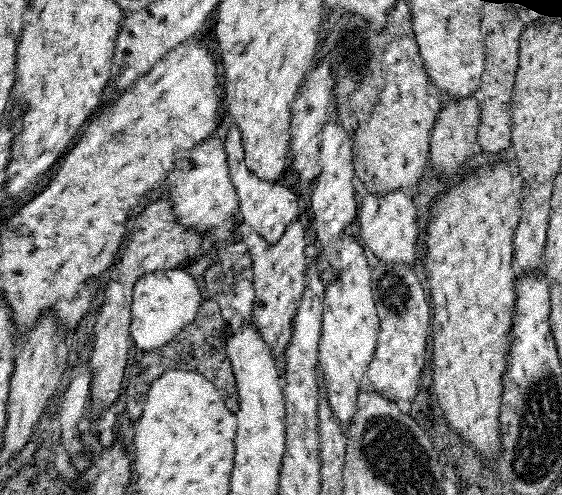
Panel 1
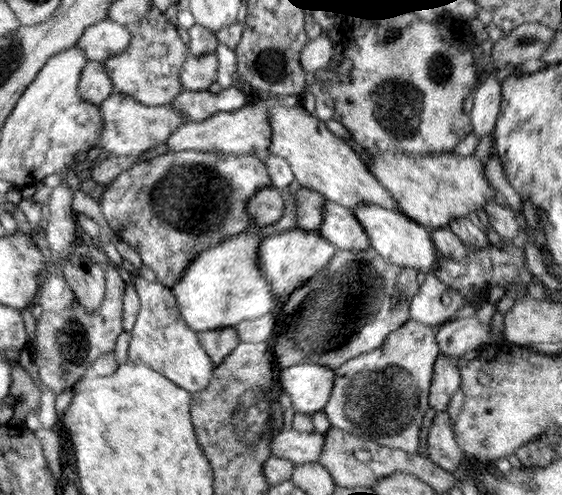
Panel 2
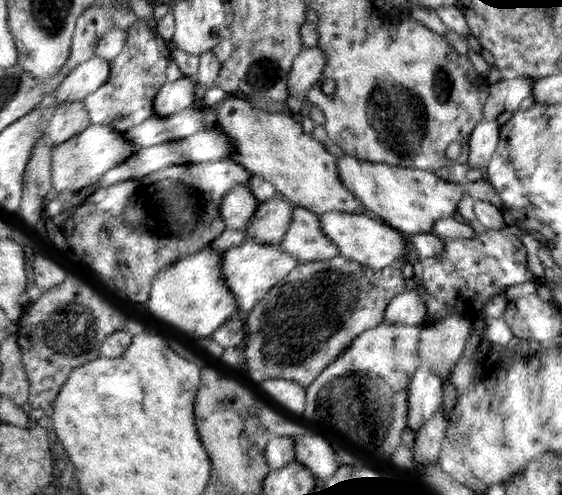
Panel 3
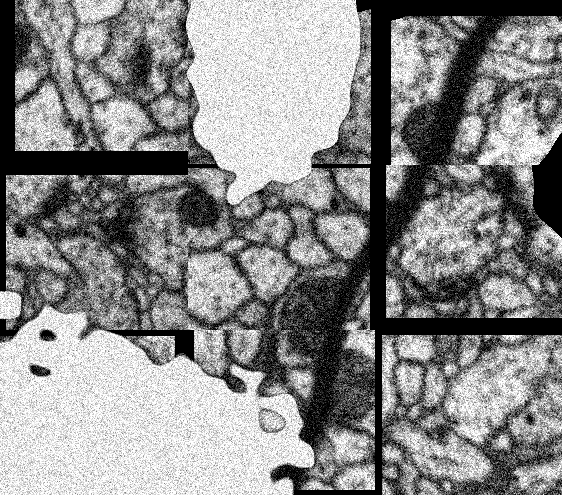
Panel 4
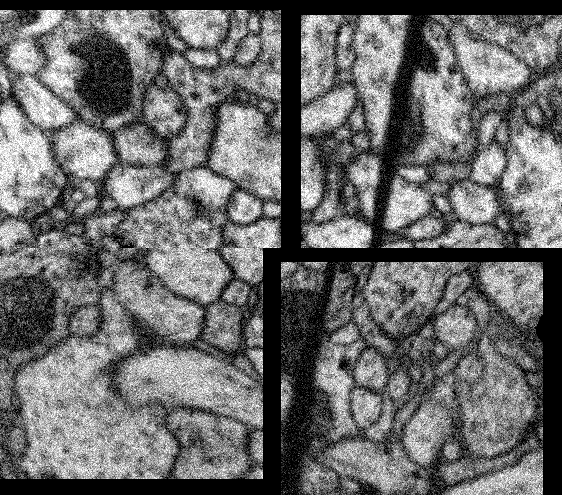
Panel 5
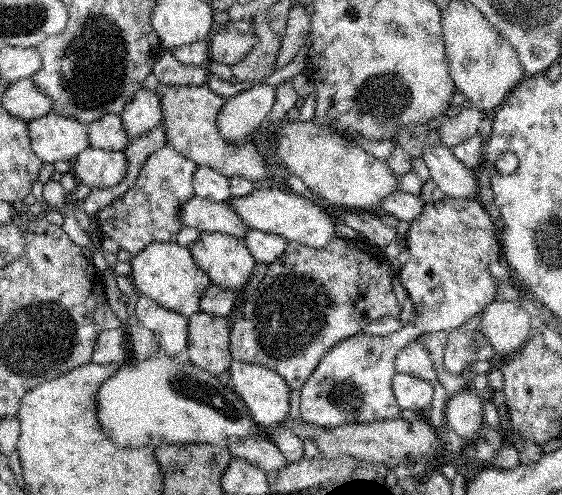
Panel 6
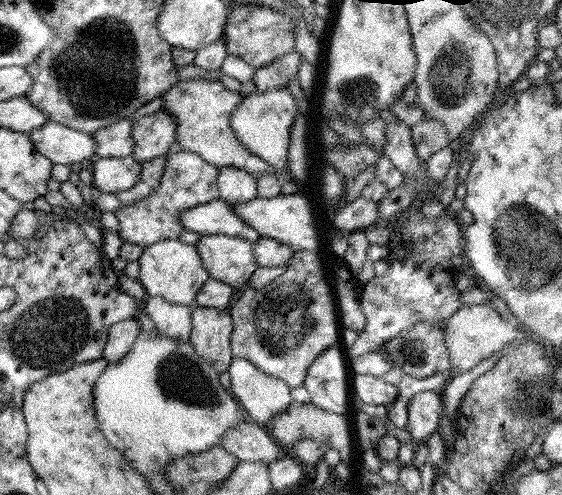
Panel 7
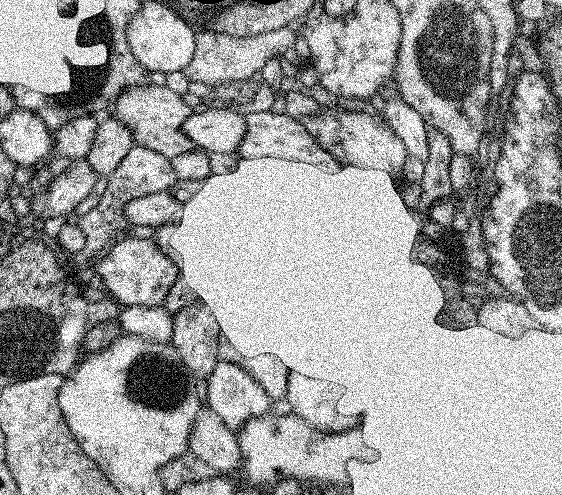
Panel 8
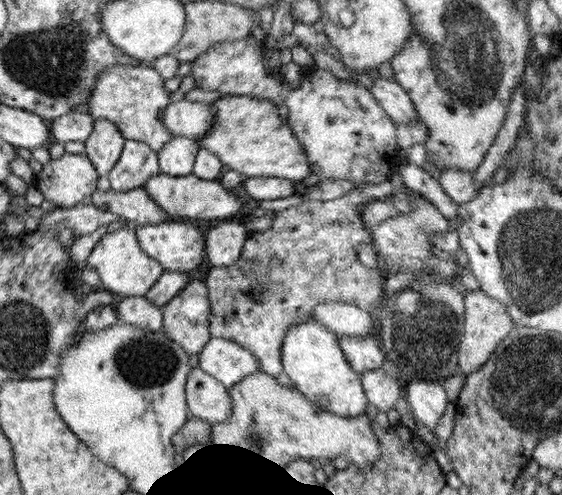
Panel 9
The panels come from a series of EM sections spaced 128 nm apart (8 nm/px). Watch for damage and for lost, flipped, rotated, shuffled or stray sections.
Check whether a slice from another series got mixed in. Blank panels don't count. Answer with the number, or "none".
1

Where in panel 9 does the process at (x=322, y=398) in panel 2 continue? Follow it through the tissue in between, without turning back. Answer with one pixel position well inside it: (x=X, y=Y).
(x=226, y=361)

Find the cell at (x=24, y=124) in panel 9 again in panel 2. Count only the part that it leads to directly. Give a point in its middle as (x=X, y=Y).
(x=131, y=128)

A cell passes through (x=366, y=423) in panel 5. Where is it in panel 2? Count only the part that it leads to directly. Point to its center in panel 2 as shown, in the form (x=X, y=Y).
(x=447, y=378)

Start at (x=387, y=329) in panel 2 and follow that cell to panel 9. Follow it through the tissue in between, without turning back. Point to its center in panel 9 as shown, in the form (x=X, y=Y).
(x=307, y=256)

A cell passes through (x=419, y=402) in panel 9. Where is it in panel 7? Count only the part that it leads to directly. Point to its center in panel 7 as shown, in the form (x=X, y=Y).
(x=424, y=412)

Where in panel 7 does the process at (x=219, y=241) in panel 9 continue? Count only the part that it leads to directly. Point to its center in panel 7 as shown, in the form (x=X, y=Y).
(x=272, y=254)

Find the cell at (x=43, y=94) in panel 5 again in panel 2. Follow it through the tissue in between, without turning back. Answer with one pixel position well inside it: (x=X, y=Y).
(x=95, y=85)

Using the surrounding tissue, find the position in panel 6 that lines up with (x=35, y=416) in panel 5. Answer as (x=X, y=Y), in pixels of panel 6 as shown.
(x=44, y=428)

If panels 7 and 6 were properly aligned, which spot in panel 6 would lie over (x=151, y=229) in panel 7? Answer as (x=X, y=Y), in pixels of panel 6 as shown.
(x=126, y=230)

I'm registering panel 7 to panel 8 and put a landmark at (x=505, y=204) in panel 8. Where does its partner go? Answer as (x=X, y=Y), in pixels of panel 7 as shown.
(x=475, y=201)

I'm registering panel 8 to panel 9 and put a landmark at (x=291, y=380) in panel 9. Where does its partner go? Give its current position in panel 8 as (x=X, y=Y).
(x=287, y=404)

